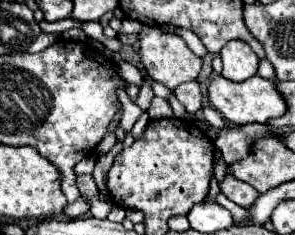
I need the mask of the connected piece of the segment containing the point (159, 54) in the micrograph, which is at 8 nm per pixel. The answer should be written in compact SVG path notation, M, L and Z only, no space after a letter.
M142 26L138 42L140 42L140 62L152 80L164 84L170 90L178 88L184 82L196 80L202 60L186 46L186 42L178 34L166 34L158 26Z

